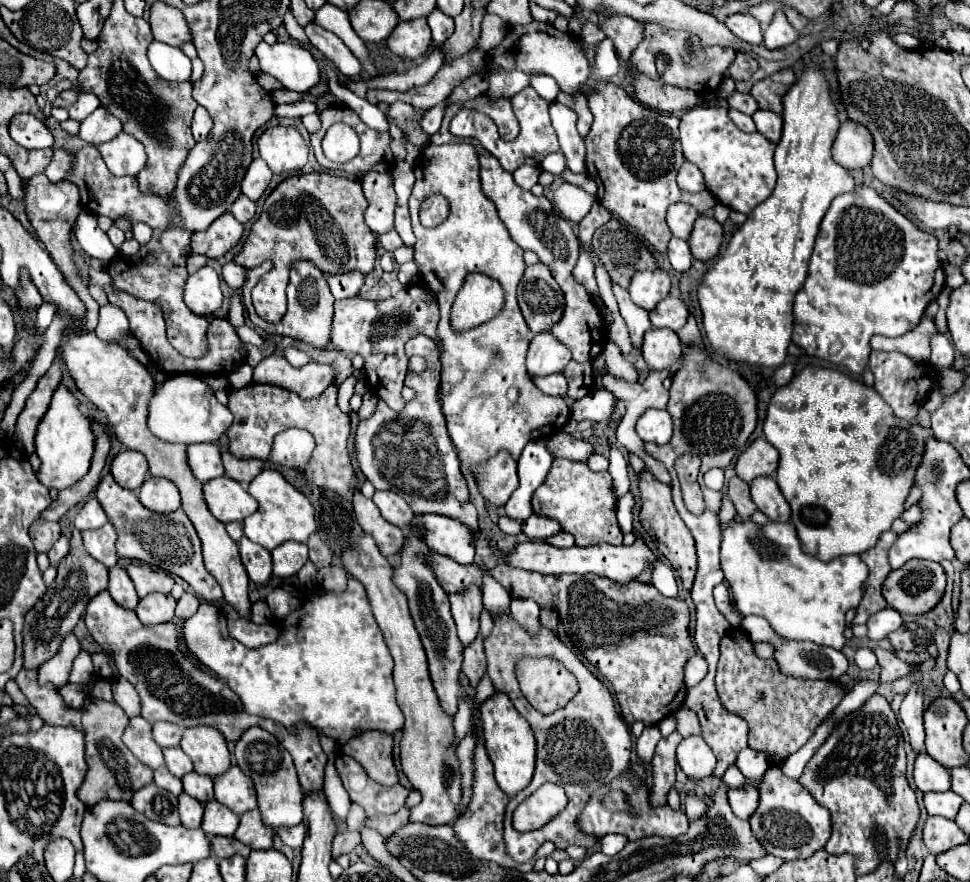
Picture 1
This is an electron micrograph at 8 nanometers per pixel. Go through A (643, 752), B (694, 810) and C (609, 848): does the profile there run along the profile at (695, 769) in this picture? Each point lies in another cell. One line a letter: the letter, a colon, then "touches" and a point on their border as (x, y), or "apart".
A: apart
B: apart
C: apart

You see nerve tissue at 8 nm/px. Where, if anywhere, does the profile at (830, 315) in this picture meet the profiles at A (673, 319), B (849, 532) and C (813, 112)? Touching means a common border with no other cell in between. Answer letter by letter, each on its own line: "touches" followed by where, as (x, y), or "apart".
A: apart
B: touches (852, 375)
C: touches (810, 258)

